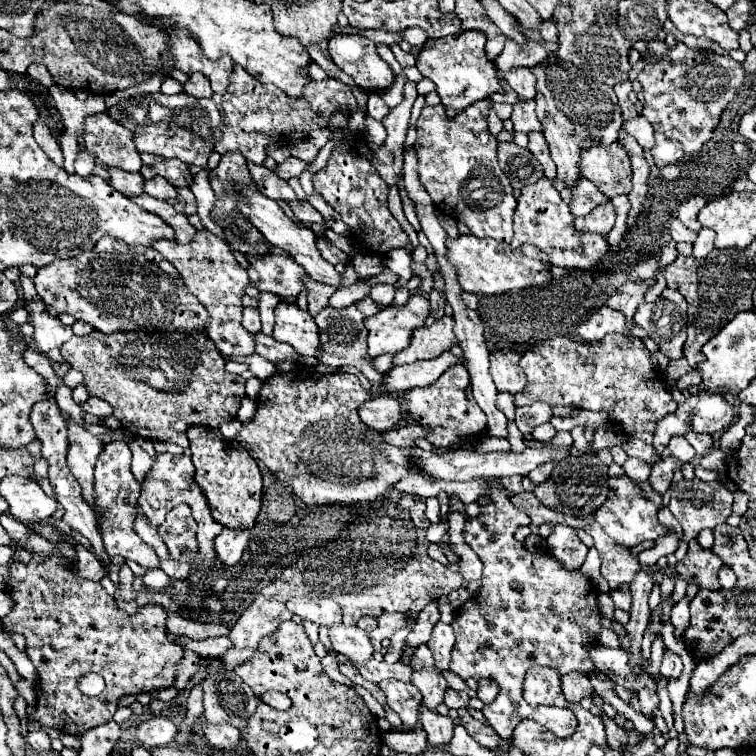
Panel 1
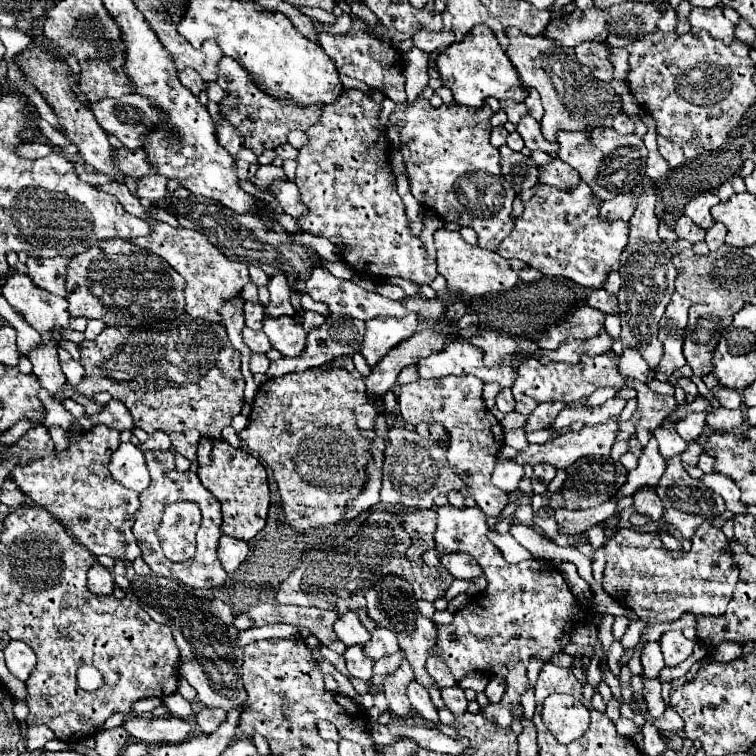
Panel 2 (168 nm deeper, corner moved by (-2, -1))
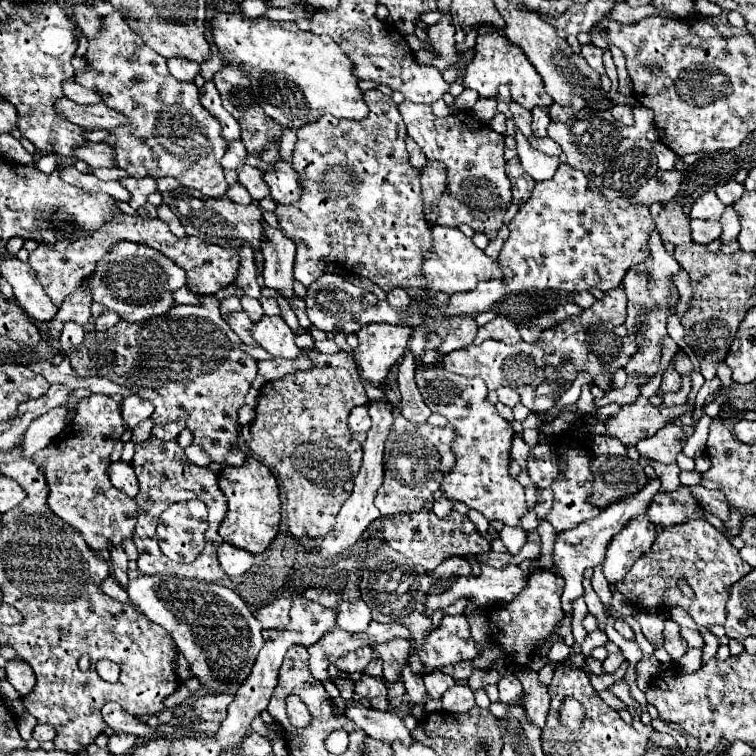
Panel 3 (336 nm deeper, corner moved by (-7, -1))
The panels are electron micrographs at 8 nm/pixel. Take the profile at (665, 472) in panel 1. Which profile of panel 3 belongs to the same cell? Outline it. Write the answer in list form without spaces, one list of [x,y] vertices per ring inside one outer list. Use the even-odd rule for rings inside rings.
[[[647,513],[639,515],[635,521],[629,521],[607,547],[603,561],[603,573],[607,581],[617,583],[619,579],[623,579],[623,575],[653,545],[653,541],[655,527],[649,523]]]

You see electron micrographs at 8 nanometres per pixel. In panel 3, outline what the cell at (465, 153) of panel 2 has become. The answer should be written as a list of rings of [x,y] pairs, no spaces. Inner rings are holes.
[[[403,101],[399,113],[407,125],[407,135],[421,147],[427,161],[439,161],[447,167],[447,193],[463,201],[469,213],[483,221],[483,231],[489,239],[495,239],[507,207],[511,203],[511,183],[505,175],[503,159],[503,135],[495,133],[487,123],[477,121],[467,111],[455,111],[449,117],[435,117],[431,105],[417,105]]]

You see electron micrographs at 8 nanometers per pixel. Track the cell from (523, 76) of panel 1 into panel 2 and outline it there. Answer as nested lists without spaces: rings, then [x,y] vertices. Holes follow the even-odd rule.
[[[528,89],[528,97],[526,97],[524,105],[528,107],[528,113],[530,113],[530,115],[532,115],[536,121],[540,121],[540,119],[542,119],[544,109],[542,109],[540,95],[538,95],[538,91],[536,91],[536,89]]]

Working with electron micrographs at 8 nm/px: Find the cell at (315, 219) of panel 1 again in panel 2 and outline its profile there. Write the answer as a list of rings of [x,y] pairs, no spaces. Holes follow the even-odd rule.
[[[276,179],[268,187],[268,191],[278,199],[284,213],[288,213],[292,217],[302,217],[306,213],[306,205],[300,199],[300,191],[298,191],[296,183],[292,183],[288,179]]]

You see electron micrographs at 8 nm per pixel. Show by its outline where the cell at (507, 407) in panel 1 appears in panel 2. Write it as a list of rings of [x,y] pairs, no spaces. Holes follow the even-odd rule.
[[[500,389],[500,393],[496,395],[496,409],[500,409],[502,413],[514,411],[514,397],[510,389]]]

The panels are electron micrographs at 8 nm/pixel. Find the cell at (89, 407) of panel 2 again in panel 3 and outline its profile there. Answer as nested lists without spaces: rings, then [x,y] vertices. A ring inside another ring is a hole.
[[[91,393],[87,399],[79,401],[77,417],[69,421],[43,451],[31,457],[31,461],[45,471],[45,481],[49,485],[47,507],[73,529],[77,529],[93,551],[121,547],[123,541],[133,539],[137,503],[113,487],[107,477],[113,443],[123,435],[123,431],[125,427],[119,403],[109,395]]]

